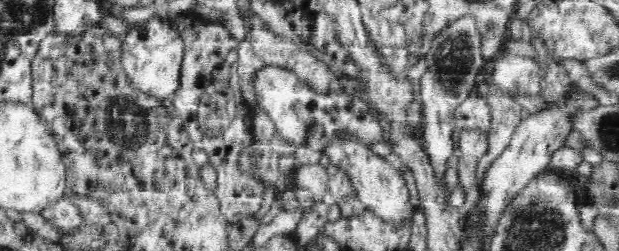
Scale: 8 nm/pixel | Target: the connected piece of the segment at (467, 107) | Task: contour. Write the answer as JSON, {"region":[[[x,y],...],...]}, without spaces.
{"region":[[[472,93],[453,112],[452,129],[489,131],[491,115],[486,97]]]}

